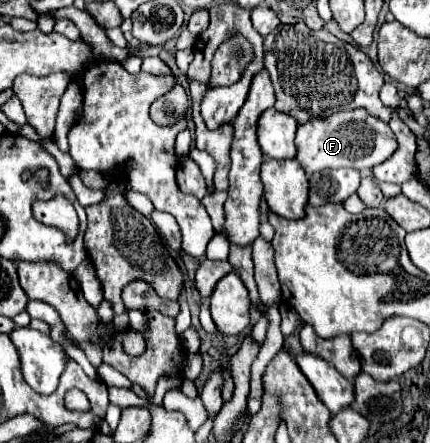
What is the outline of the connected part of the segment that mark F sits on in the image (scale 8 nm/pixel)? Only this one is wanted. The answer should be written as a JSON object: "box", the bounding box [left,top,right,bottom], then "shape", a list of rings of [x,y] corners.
{"box":[297,109,397,175],"shape":[[[365,109],[339,111],[327,119],[315,119],[297,127],[297,161],[303,165],[307,175],[321,169],[337,169],[337,167],[353,167],[359,171],[373,169],[383,163],[397,151],[397,139],[387,123],[381,119],[373,119]]]}

